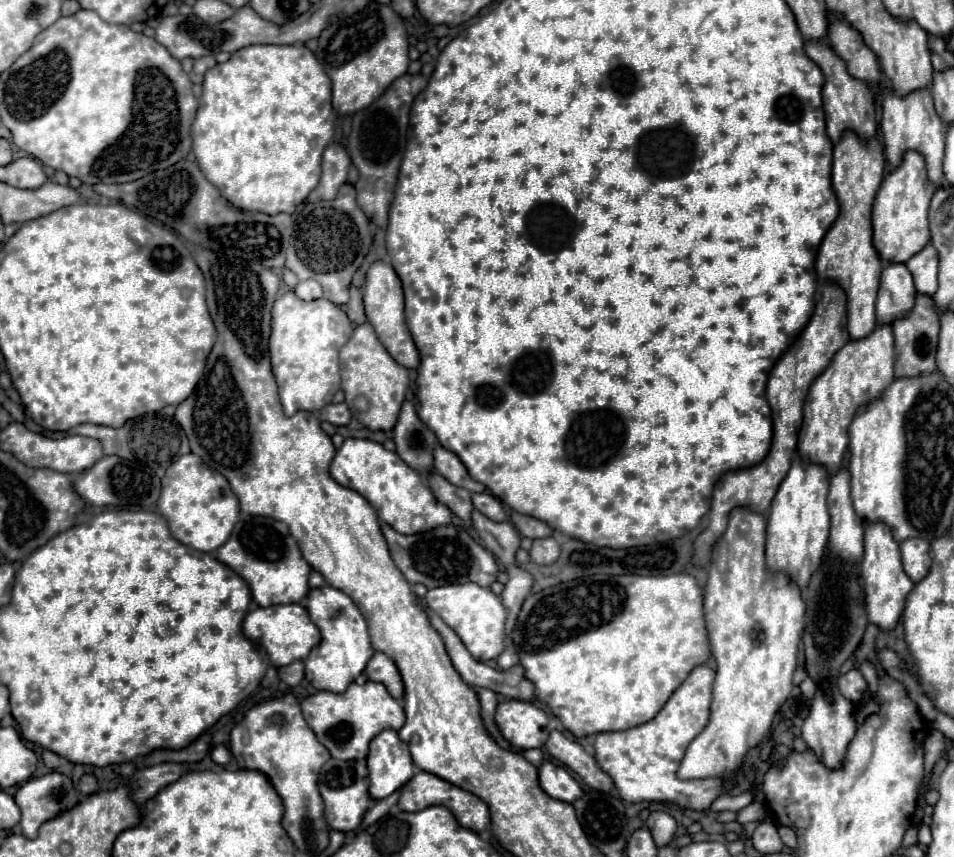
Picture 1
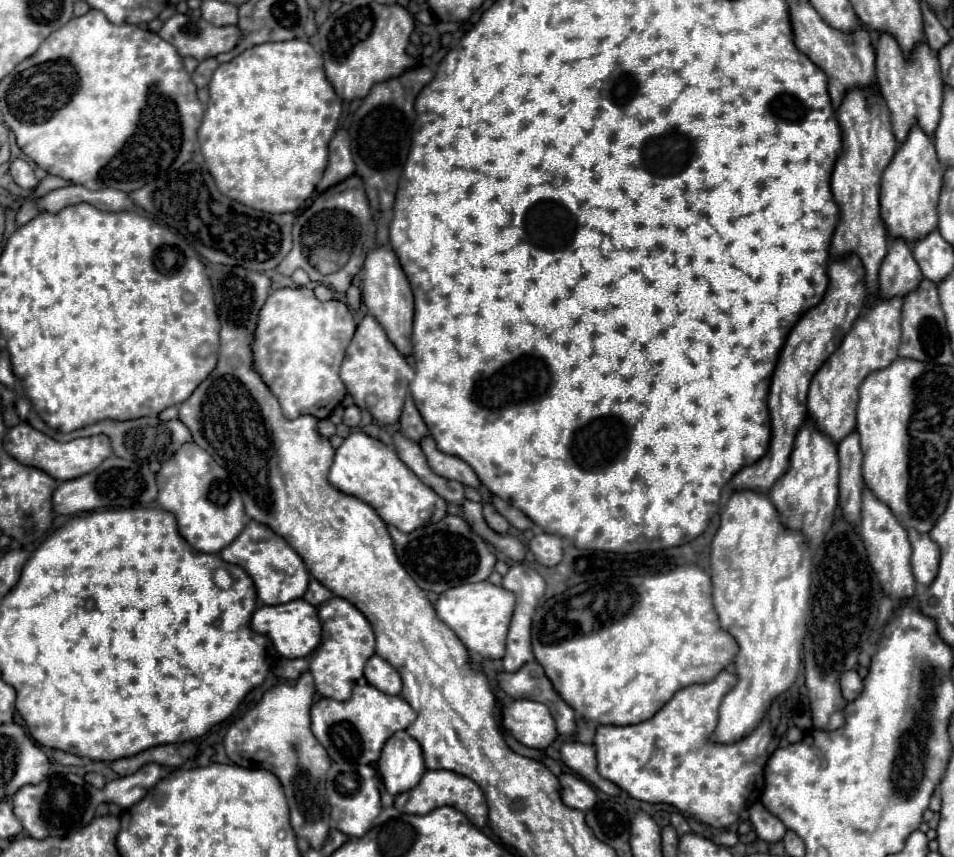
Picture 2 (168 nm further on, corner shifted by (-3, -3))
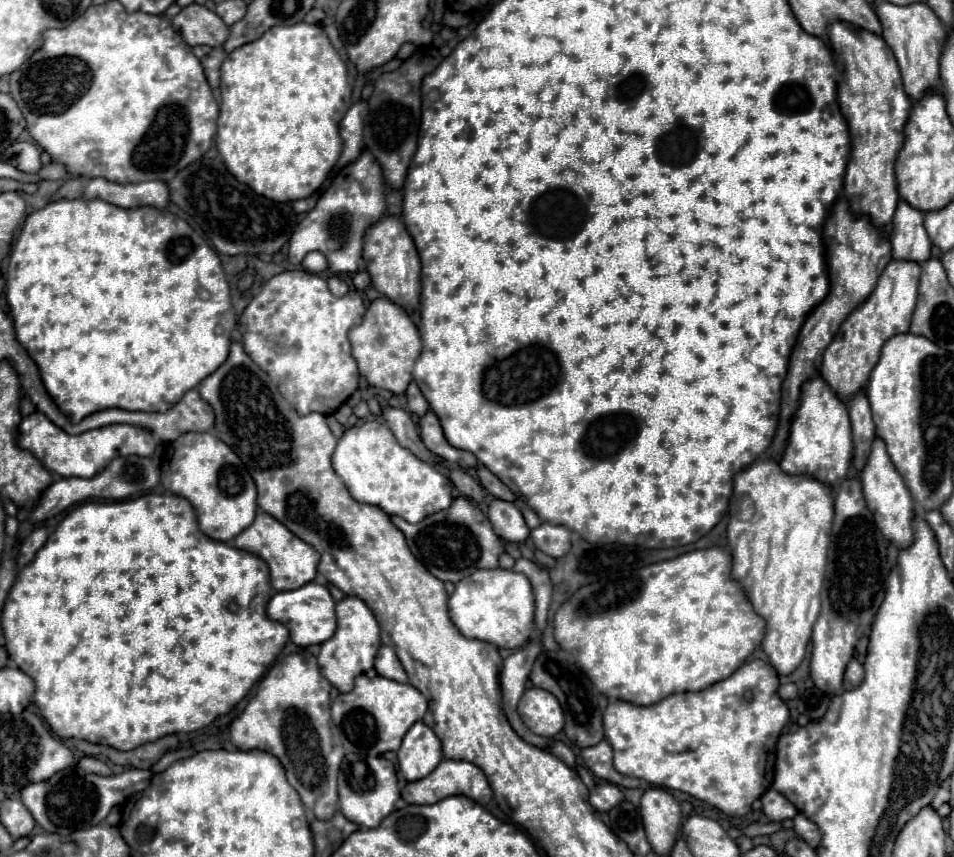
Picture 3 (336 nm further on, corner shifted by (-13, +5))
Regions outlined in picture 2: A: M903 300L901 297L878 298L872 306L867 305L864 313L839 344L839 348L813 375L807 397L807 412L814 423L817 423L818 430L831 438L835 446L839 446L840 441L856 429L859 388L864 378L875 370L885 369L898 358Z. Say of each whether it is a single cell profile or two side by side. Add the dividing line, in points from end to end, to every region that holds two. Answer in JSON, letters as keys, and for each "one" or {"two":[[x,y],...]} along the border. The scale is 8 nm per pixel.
{"A":"one"}

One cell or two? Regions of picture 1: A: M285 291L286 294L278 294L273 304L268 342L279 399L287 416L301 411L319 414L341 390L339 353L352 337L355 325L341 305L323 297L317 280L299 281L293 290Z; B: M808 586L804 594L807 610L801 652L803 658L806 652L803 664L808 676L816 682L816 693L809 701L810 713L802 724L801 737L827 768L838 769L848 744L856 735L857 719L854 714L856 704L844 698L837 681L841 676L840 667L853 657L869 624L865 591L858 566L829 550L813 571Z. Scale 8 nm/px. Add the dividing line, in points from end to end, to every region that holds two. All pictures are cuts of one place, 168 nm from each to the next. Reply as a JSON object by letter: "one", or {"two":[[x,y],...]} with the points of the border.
{"A":{"two":[[292,291],[301,299],[311,300],[322,297]]},"B":"one"}

